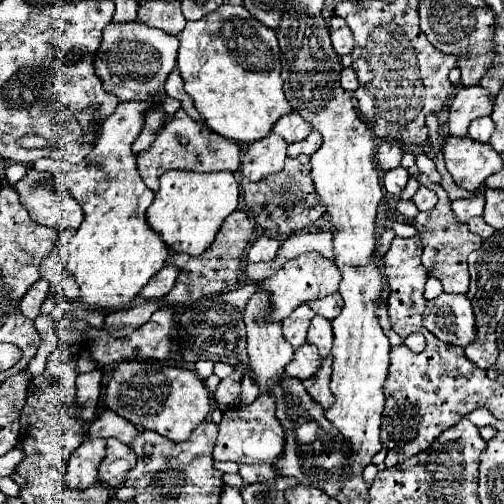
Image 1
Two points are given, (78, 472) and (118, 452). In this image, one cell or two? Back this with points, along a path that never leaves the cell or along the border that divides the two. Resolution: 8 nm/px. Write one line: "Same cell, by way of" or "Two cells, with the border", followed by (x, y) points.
Two cells, with the border (99, 483), (98, 470), (101, 461), (105, 458), (106, 455), (106, 440)

